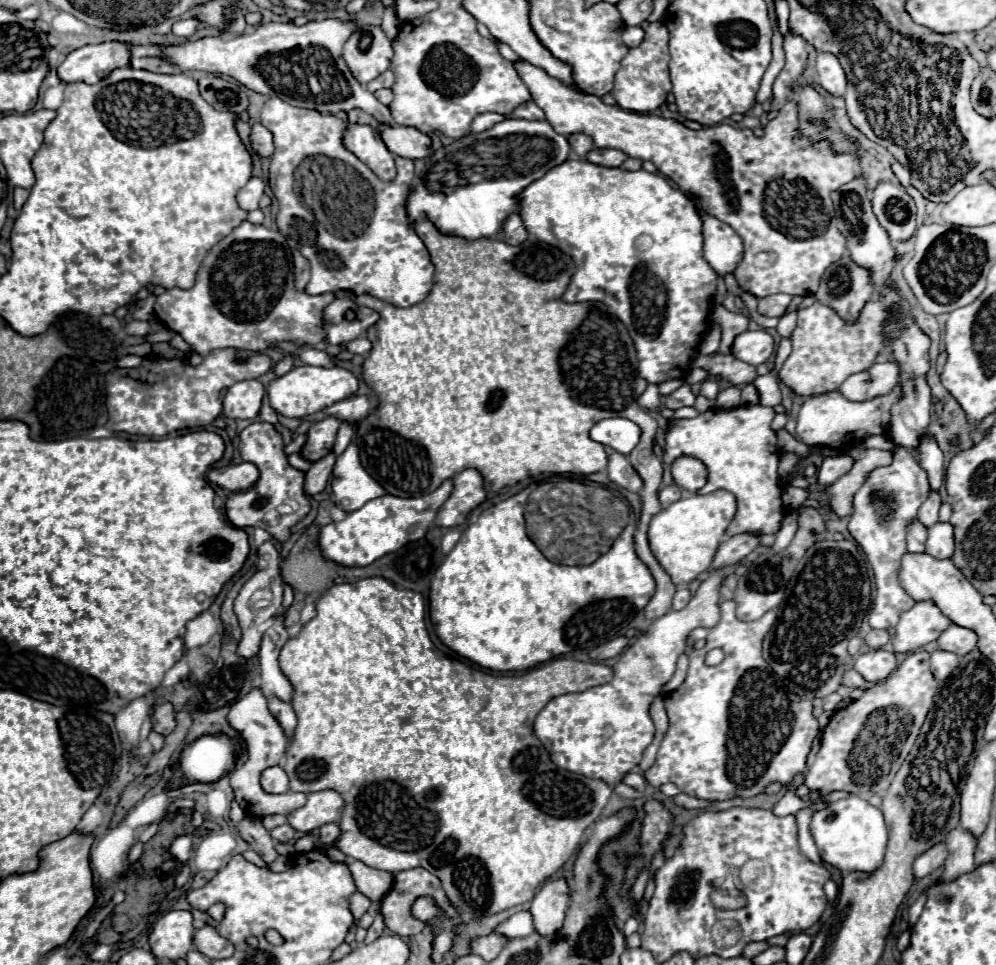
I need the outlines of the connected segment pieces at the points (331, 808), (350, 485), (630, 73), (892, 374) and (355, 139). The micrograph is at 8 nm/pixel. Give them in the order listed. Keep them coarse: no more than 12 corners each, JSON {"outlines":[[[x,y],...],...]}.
{"outlines":[[[336,791],[310,793],[288,815],[300,833],[340,823],[344,799]],[[356,443],[336,459],[334,503],[346,513],[386,495],[360,465]],[[650,23],[610,93],[652,113],[672,91],[668,29]],[[896,361],[850,375],[840,393],[866,401],[890,393],[900,383]],[[348,123],[344,147],[380,179],[394,179],[394,153],[370,125]]]}

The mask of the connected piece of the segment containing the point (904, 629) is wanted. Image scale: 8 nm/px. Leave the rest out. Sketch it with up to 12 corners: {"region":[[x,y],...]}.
{"region":[[934,603],[900,615],[896,653],[914,653],[936,641],[950,619]]}

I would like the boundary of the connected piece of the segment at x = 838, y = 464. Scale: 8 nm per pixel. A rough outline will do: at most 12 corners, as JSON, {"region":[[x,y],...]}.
{"region":[[846,455],[826,457],[816,473],[820,485],[832,485],[850,471]]}

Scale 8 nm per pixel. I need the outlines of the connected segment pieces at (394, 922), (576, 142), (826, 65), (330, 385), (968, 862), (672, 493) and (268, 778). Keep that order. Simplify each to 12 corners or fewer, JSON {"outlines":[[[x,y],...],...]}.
{"outlines":[[[422,867],[400,871],[382,917],[392,933],[406,937],[424,929],[410,915],[418,895],[432,895],[448,915],[456,909],[440,879]],[[584,133],[568,135],[572,151],[580,157],[594,147]],[[832,53],[816,59],[816,85],[832,97],[846,93],[846,75]],[[300,365],[268,397],[284,417],[308,417],[354,397],[348,369]],[[962,829],[946,837],[950,855],[940,881],[972,873],[976,839]],[[664,487],[658,493],[662,507],[680,499],[680,487]],[[282,767],[262,773],[266,793],[286,793],[288,775]]]}

